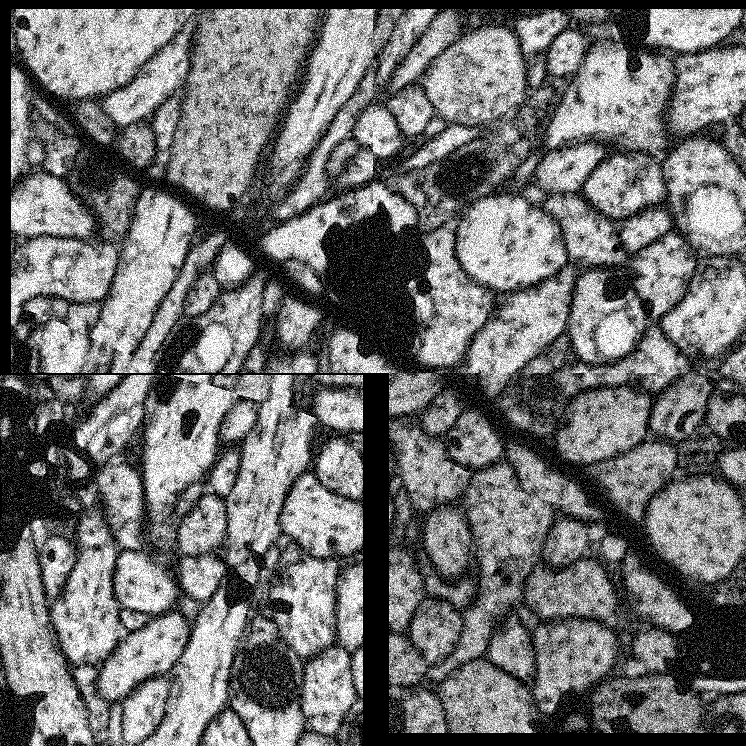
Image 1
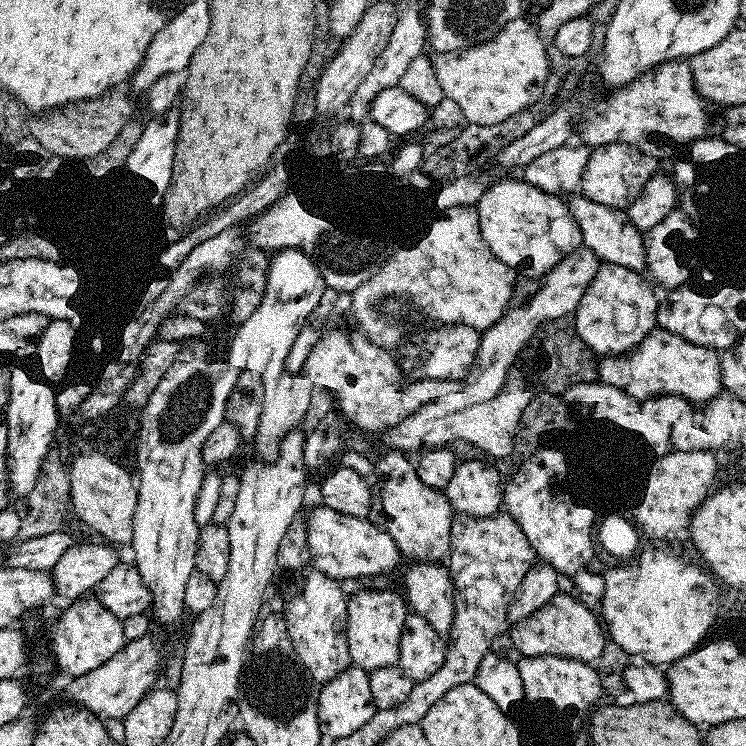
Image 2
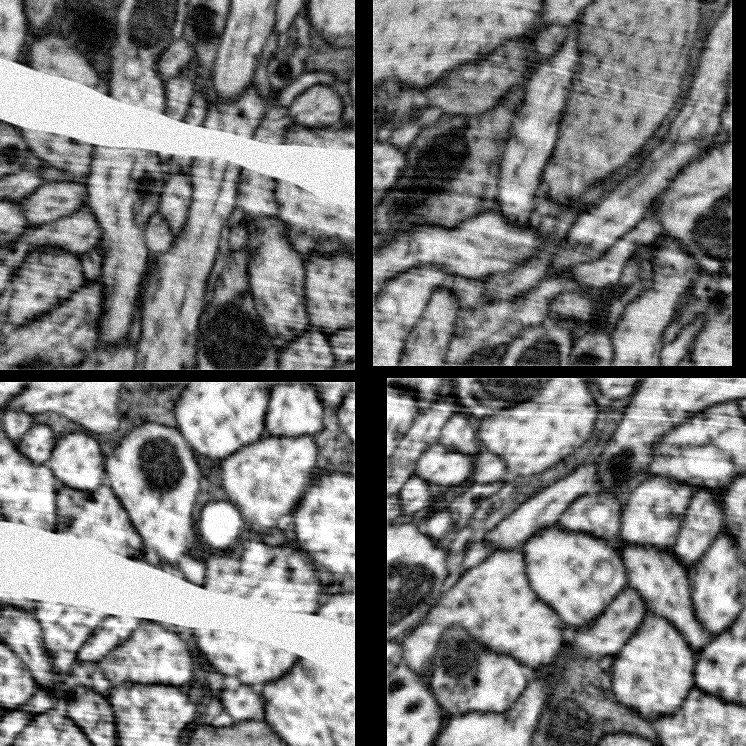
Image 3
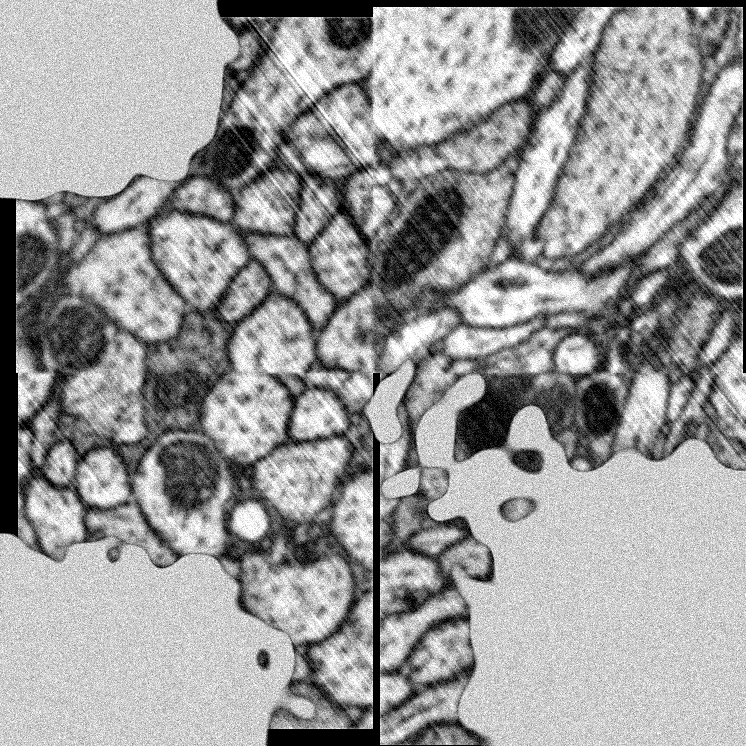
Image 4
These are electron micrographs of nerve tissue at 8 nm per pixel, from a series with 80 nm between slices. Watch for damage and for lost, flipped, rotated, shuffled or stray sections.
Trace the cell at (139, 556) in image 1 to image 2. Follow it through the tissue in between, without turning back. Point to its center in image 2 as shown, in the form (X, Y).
(123, 593)

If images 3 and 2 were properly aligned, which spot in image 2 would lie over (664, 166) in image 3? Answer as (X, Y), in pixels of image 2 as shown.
(282, 191)

